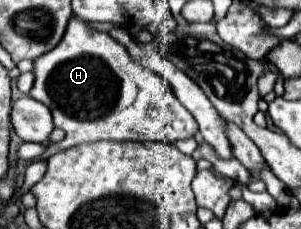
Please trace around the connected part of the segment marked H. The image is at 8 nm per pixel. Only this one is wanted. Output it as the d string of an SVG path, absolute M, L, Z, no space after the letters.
M72 17L66 29L66 35L62 41L54 47L54 51L48 51L46 55L40 55L34 61L34 87L30 91L30 97L44 103L54 117L54 125L62 127L66 131L66 139L59 143L52 143L40 157L47 160L55 153L74 147L84 141L164 141L164 143L176 143L182 139L192 139L198 133L198 125L194 123L194 117L182 103L178 103L174 91L166 87L166 81L150 71L144 69L140 63L136 63L124 45L114 41L108 33L92 31L86 27L86 23L78 17Z

